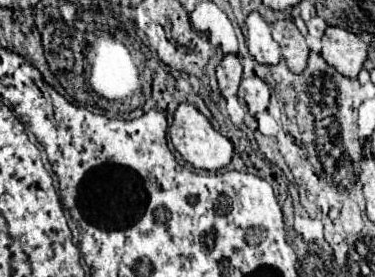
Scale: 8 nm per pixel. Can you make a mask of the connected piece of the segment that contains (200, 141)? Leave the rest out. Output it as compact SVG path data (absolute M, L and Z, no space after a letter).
M182 103L178 105L176 113L174 113L174 125L170 127L170 139L176 147L176 151L182 155L184 161L188 161L190 165L194 165L196 169L208 169L208 171L218 171L222 167L226 167L232 161L234 155L234 145L228 137L224 137L222 133L218 133L208 117L204 113L200 113L194 105L190 103Z

